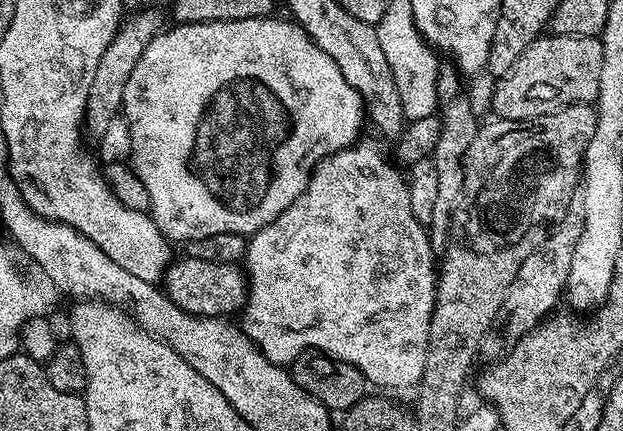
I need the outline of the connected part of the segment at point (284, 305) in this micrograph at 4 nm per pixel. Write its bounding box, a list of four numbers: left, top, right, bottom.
[239,142,439,390]

